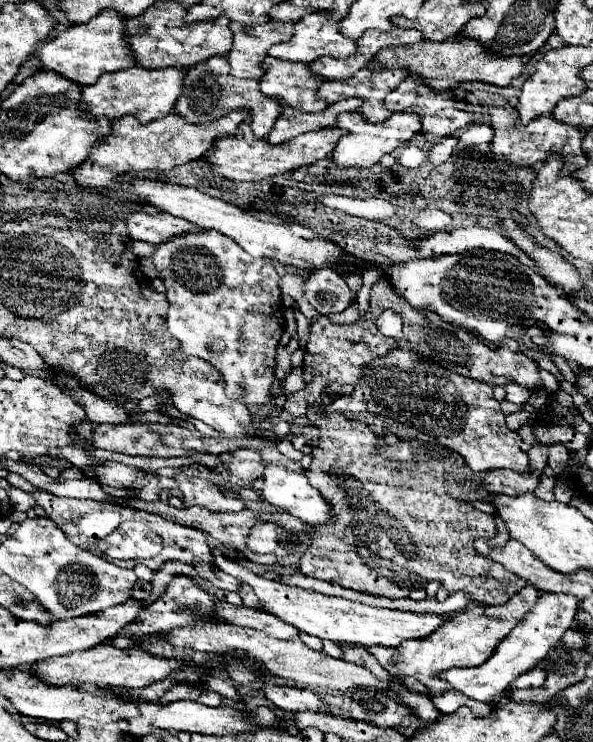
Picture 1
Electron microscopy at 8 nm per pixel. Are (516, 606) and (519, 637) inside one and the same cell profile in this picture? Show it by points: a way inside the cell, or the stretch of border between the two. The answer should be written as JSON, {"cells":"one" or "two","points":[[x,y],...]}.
{"cells":"two","points":[[447,671],[454,668],[478,667],[487,661],[495,652],[496,646],[507,637],[513,630],[513,627],[537,604],[540,592]]}

